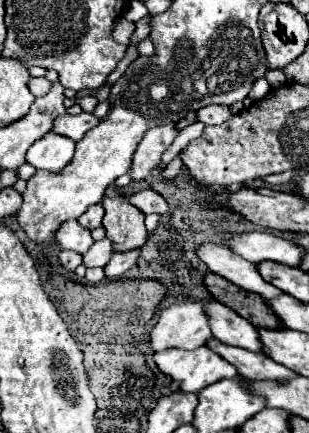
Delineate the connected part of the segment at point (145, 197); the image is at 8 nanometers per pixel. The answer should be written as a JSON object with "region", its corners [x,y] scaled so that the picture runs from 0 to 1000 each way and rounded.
{"region":[[[460,439],[447,448],[421,448],[421,453],[408,453],[408,462],[427,476],[453,480],[460,494],[492,494],[492,490],[531,494],[531,490],[544,490],[537,462],[511,443],[498,443],[498,439]]]}

